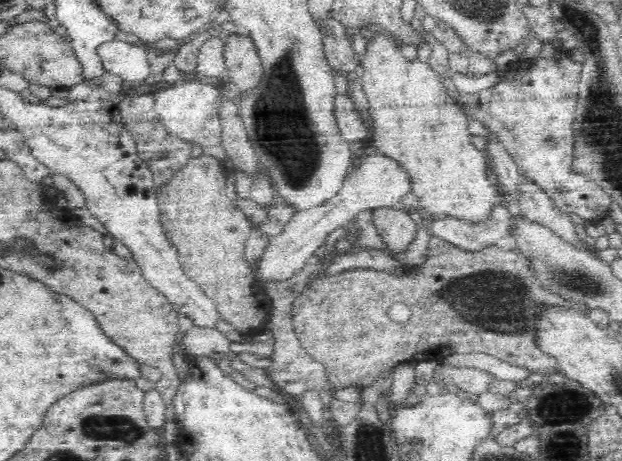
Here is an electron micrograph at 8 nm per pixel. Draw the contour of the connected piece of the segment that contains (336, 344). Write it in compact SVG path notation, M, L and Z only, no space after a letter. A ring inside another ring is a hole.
M432 237L429 240L429 256L428 261L424 262L422 266L416 266L414 269L409 269L406 272L406 276L392 276L387 272L378 272L377 270L364 270L363 268L354 268L354 270L346 270L336 275L328 275L322 273L316 279L302 290L302 294L294 300L294 331L296 335L300 337L301 346L306 348L308 354L320 364L323 364L325 373L327 376L327 384L335 390L340 388L346 388L347 386L356 386L356 388L366 388L372 386L376 382L377 378L388 370L395 369L400 363L408 363L409 361L422 361L422 360L440 360L443 356L449 354L461 353L461 352L484 352L488 353L496 358L500 358L504 361L510 362L516 366L524 366L532 369L534 373L542 373L548 376L552 373L558 364L558 359L545 353L538 347L536 338L538 338L538 320L540 320L540 312L546 310L546 308L571 308L571 310L579 310L582 314L587 315L590 310L590 305L584 303L584 301L570 300L566 297L562 297L560 293L552 291L550 288L544 287L534 269L530 267L530 260L522 254L517 252L502 252L498 246L490 246L490 248L482 249L481 251L464 251L443 242L442 240ZM396 302L405 302L411 308L411 318L406 322L406 326L398 326L398 323L394 324L390 318L388 318L388 308Z

